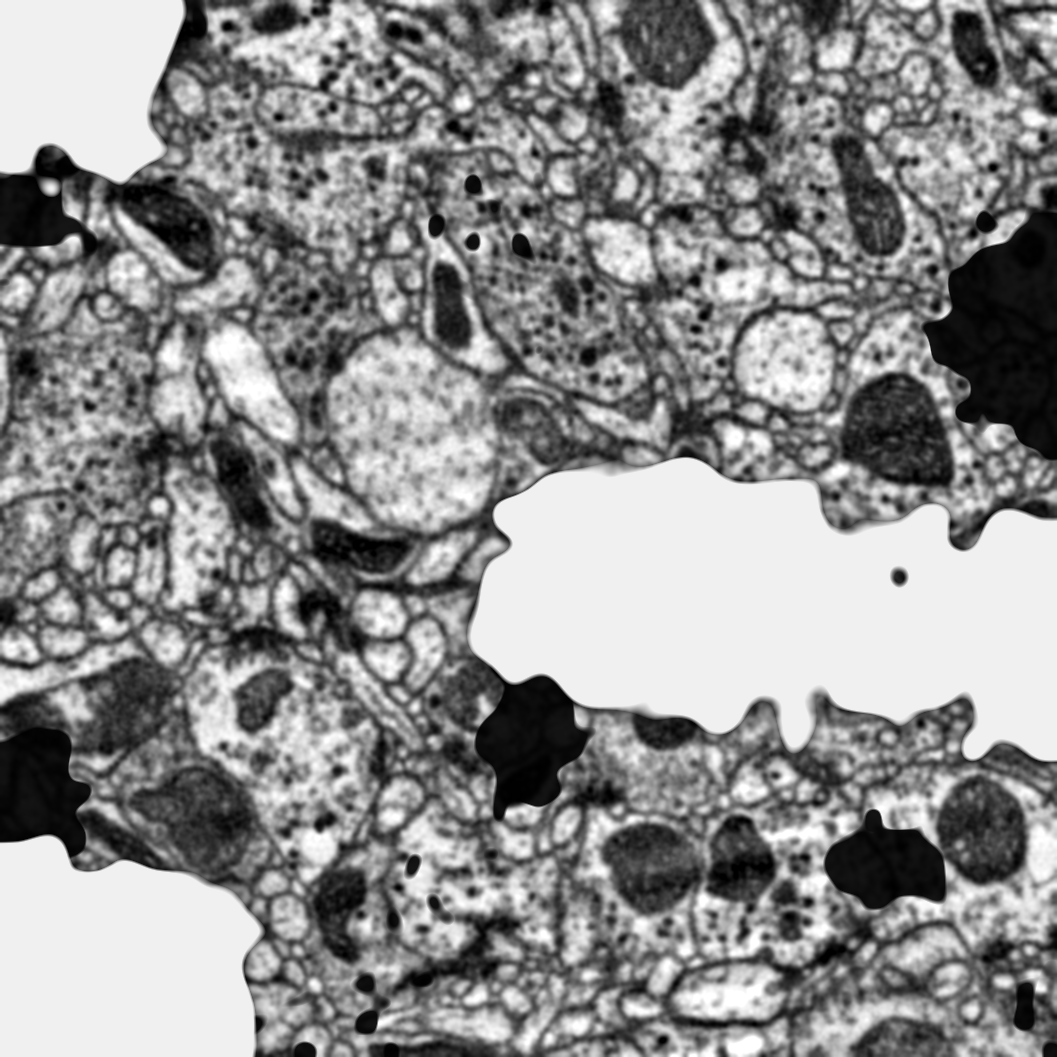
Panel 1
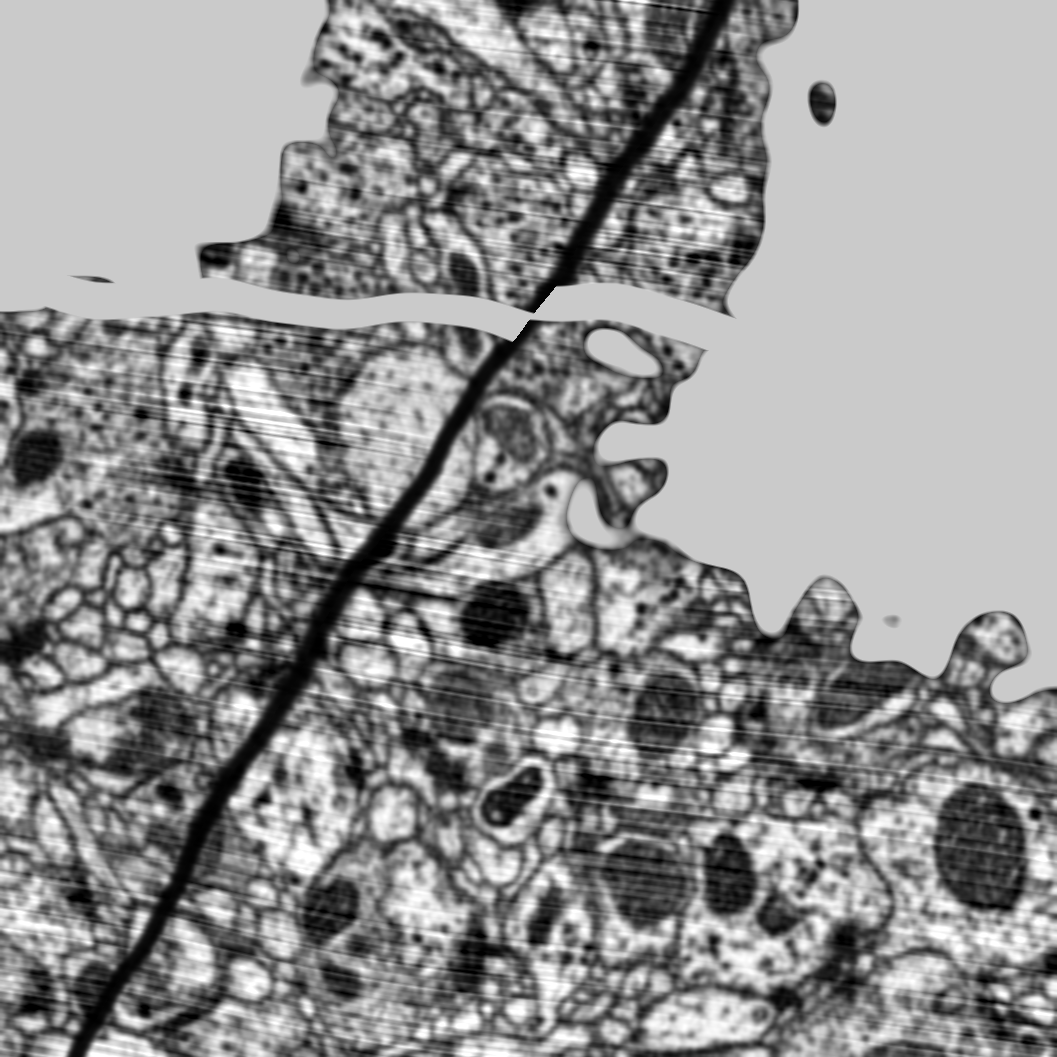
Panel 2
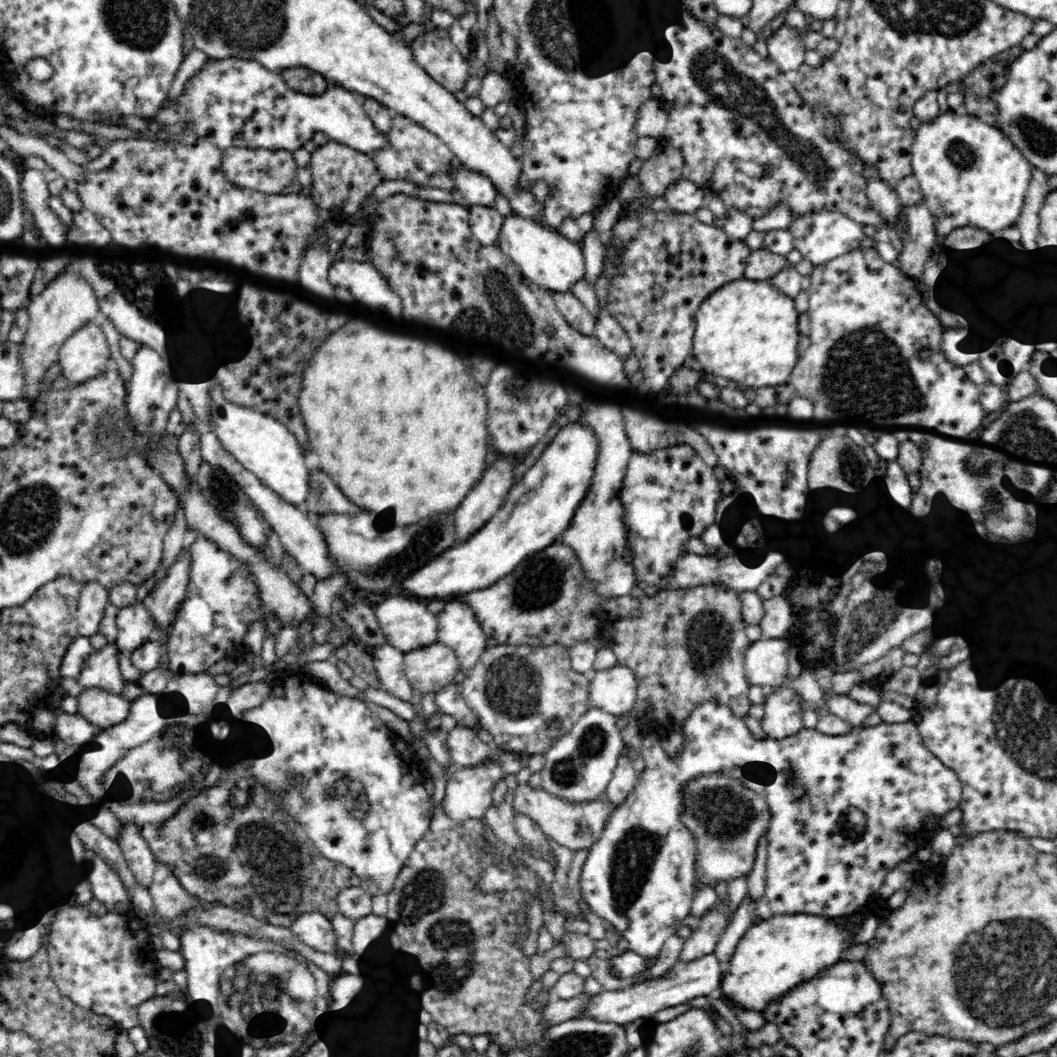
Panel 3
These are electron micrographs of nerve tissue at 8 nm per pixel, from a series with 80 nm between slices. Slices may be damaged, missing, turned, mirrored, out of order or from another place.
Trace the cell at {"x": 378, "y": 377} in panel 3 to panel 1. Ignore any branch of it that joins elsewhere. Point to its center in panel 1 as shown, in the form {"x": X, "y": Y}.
{"x": 419, "y": 444}

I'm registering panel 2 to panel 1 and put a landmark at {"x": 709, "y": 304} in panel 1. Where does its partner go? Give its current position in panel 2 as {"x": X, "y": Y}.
{"x": 691, "y": 274}

